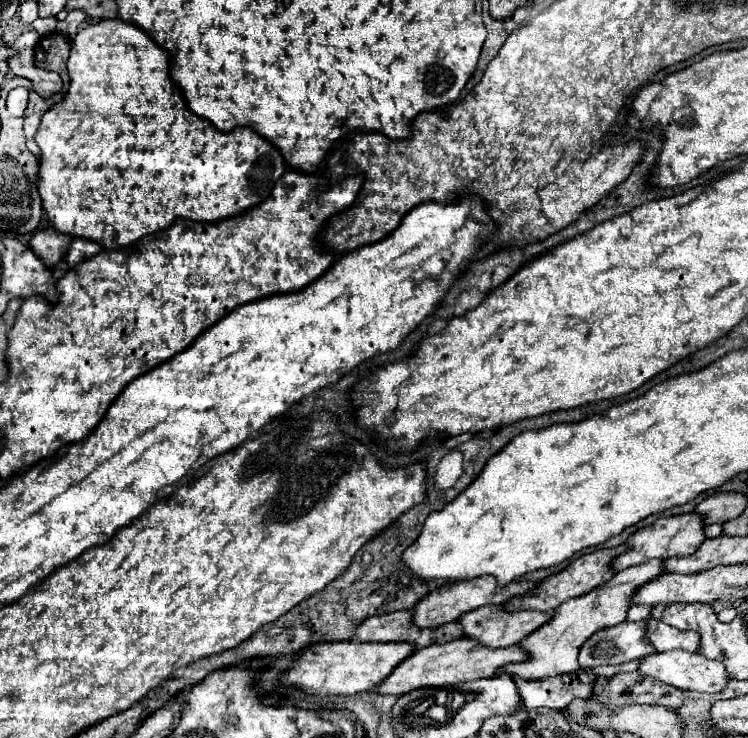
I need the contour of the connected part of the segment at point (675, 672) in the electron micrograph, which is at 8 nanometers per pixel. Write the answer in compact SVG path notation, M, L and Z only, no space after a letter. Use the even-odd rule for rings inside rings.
M675 650L675 652L653 652L651 656L645 656L639 660L639 672L645 676L657 678L669 686L681 688L681 690L699 690L699 692L719 692L727 684L727 672L723 664L713 662L703 658L697 652L687 652L687 650Z

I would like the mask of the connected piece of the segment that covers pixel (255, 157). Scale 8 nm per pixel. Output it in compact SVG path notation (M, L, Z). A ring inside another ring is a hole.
M119 18L113 20L99 20L91 22L89 26L81 28L71 46L71 54L67 60L67 70L71 78L71 86L65 94L65 98L59 104L53 104L47 114L43 114L39 132L35 136L37 146L41 148L41 166L39 166L39 196L43 198L43 210L47 212L47 218L51 220L53 228L71 234L71 236L83 236L89 240L95 240L103 244L105 248L123 248L137 240L141 240L147 234L159 232L173 224L175 218L187 218L193 222L215 222L223 218L231 218L235 214L241 214L249 210L251 206L261 204L273 190L275 182L283 172L287 170L287 162L283 160L283 154L279 148L275 148L267 138L259 136L251 128L233 128L231 132L219 132L209 120L203 120L195 116L181 94L181 88L171 80L171 54L167 54L163 48L159 48L139 26L123 22Z

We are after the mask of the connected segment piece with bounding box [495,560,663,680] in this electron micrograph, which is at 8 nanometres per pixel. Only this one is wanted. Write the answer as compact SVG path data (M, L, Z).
M649 560L649 562L643 562L639 566L631 566L627 570L617 572L609 582L597 586L595 590L591 590L591 592L587 592L579 598L567 600L565 604L561 604L553 612L551 620L547 620L541 628L537 628L535 632L531 632L527 638L523 638L519 642L519 646L527 652L527 660L503 666L495 672L495 676L509 674L509 676L521 676L525 680L539 680L539 678L559 676L559 674L581 672L583 668L577 662L577 654L579 654L581 644L591 634L595 634L597 630L623 622L625 616L627 616L627 610L629 610L631 594L641 584L657 578L661 574L661 566L663 566L663 562L659 562L659 560Z

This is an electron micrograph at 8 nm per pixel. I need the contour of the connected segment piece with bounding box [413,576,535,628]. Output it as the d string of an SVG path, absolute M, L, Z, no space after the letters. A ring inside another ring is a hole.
M481 576L479 580L451 582L451 584L441 586L435 592L429 592L425 598L421 598L413 606L413 624L417 628L435 628L435 626L441 626L441 624L447 624L447 622L455 622L465 612L471 612L471 610L481 608L481 606L501 606L509 598L525 594L531 588L535 588L535 582L523 582L523 580L513 580L511 584L499 588L495 584L495 578L491 578L491 576Z

